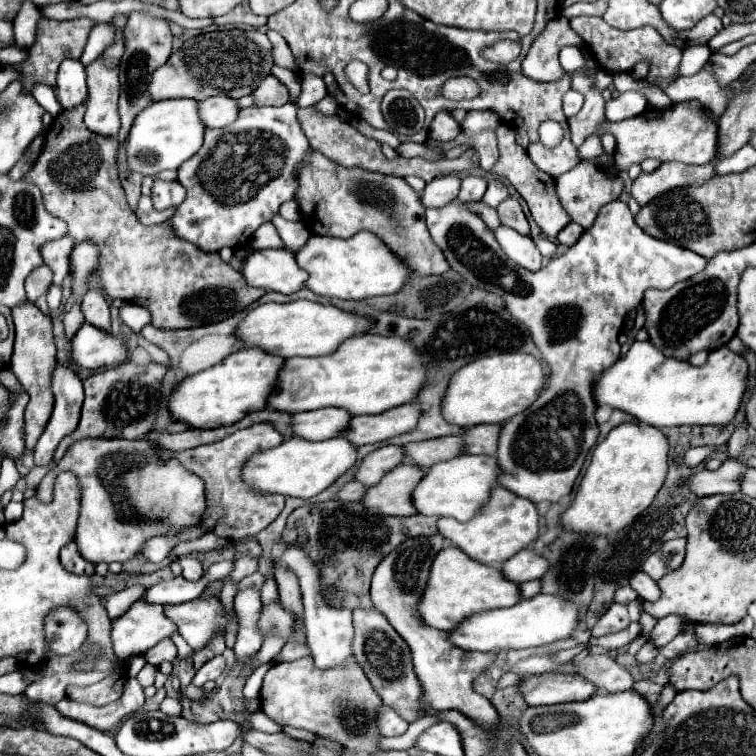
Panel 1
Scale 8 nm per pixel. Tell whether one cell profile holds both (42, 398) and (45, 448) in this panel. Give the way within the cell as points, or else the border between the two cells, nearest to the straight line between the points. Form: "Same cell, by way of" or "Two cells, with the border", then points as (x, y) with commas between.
Two cells, with the border (34, 450), (37, 441), (41, 438), (51, 418), (55, 404), (55, 398), (51, 389), (51, 379), (57, 362)

